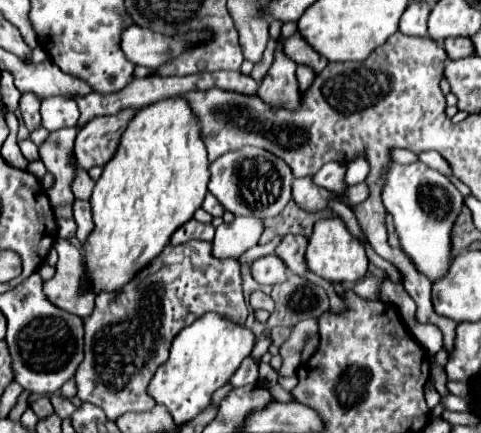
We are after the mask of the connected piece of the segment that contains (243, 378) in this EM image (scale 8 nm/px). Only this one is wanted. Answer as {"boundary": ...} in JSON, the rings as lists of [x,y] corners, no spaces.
{"boundary":[[[251,356],[245,358],[245,362],[243,362],[243,364],[239,366],[239,370],[233,374],[231,384],[233,384],[235,388],[247,386],[247,384],[255,384],[257,378],[259,378],[259,370],[257,370],[259,364],[261,364],[261,360],[253,360]]]}

